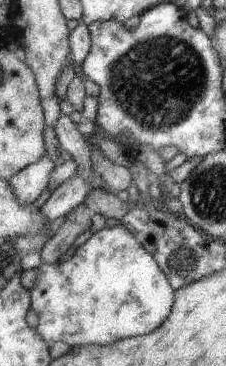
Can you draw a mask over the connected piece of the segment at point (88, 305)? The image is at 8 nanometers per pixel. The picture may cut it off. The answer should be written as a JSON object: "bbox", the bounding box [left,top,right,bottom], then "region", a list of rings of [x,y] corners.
{"bbox":[29,223,176,349],"region":[[[121,223],[114,227],[103,227],[99,232],[89,237],[85,244],[81,244],[59,262],[44,262],[35,272],[34,284],[29,288],[32,295],[32,309],[40,319],[37,327],[39,334],[50,345],[61,342],[70,346],[71,349],[88,344],[105,346],[115,343],[119,339],[125,339],[125,337],[147,335],[147,333],[155,331],[161,323],[167,321],[176,301],[176,290],[170,285],[169,277],[162,271],[157,259]]]}

